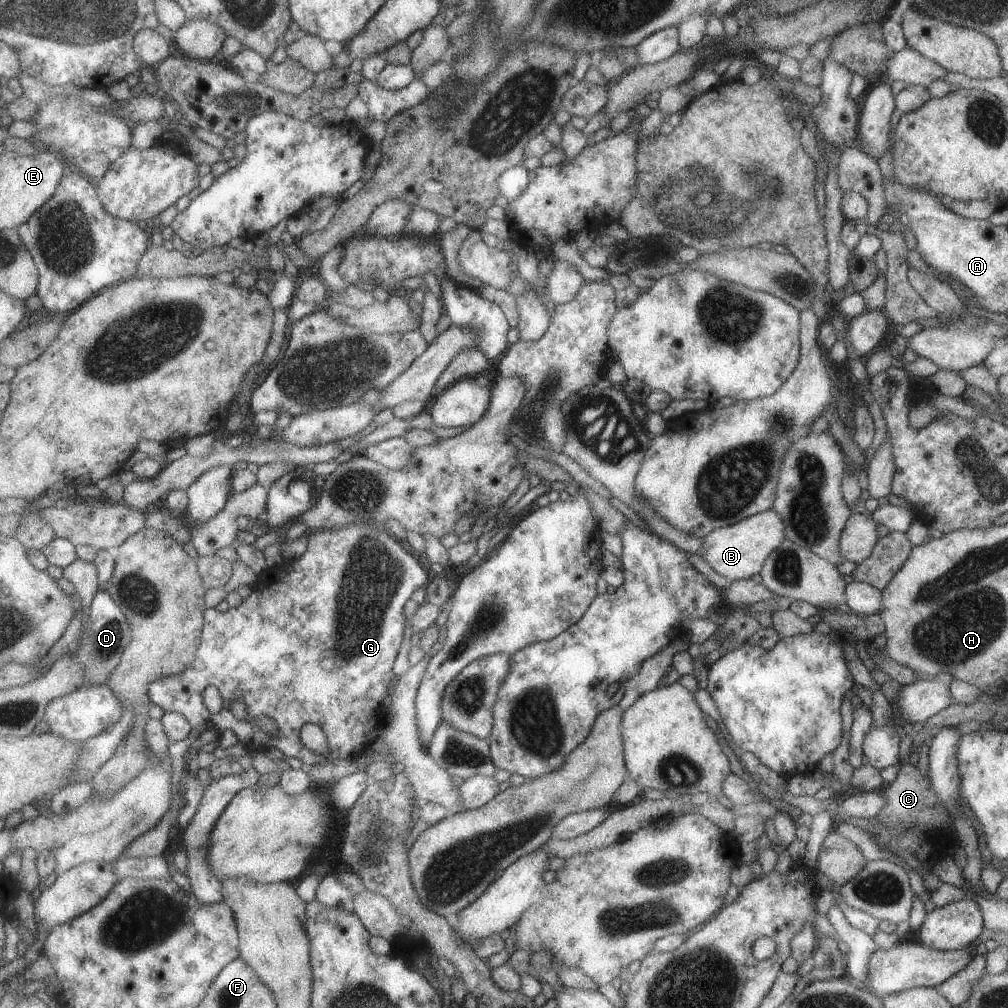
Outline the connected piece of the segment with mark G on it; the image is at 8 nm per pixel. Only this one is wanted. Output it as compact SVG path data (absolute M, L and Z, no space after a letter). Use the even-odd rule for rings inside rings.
M351 524L344 528L311 531L309 541L307 553L298 560L282 560L281 563L265 570L260 575L259 583L253 588L253 593L249 596L249 599L243 600L239 607L228 608L226 612L219 612L217 608L208 608L205 612L205 627L201 636L201 647L197 648L197 659L195 662L185 672L179 672L179 674L173 674L173 676L165 676L165 678L155 680L155 682L149 684L149 698L151 698L152 703L164 709L166 713L177 712L183 714L191 722L193 728L207 726L217 733L230 729L250 753L264 752L266 750L273 751L278 755L300 759L306 768L315 766L315 764L321 764L327 758L329 760L355 758L367 752L374 745L371 732L386 723L387 715L384 712L383 700L387 696L392 696L393 686L398 678L394 667L405 640L405 622L407 622L405 604L413 596L415 590L421 588L421 586L426 587L430 582L429 574L425 572L425 568L415 558L417 553L411 550L406 542L399 540L399 538L393 536L392 533L383 527L371 524ZM209 685L215 686L222 696L223 706L217 714L208 712L207 706L203 702L203 690ZM236 698L244 700L249 716L255 718L258 716L273 718L279 725L278 736L276 738L269 736L259 726L249 724L247 720L239 720L233 714L233 710L231 710L231 701ZM310 723L319 724L325 734L327 734L329 745L331 746L331 750L329 750L327 756L325 754L317 754L317 752L309 750L303 744L301 730L305 724Z

